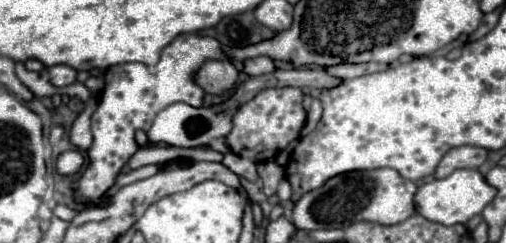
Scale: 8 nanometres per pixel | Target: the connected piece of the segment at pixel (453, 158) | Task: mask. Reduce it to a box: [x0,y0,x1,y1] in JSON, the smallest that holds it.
[434,145,488,179]

